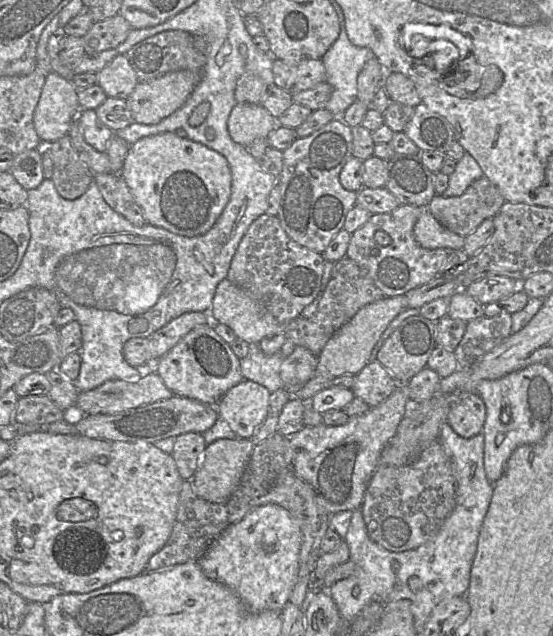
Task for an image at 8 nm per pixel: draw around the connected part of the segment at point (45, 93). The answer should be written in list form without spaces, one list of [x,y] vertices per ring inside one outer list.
[[[48,72],[33,115],[34,128],[43,145],[69,133],[81,108],[71,80]]]

